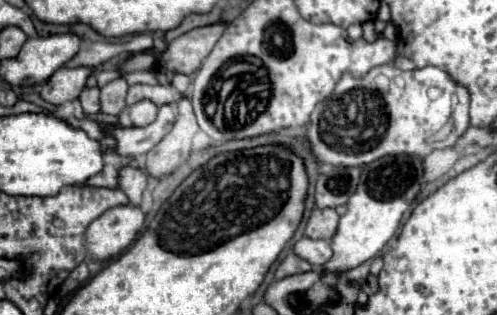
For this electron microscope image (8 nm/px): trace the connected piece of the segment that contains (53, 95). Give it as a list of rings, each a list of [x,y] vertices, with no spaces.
[[[80,66],[80,68],[60,68],[56,70],[50,80],[42,86],[40,96],[50,104],[64,104],[68,100],[76,100],[80,92],[86,88],[88,78],[94,74],[94,68]]]

